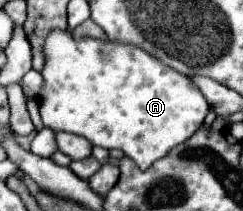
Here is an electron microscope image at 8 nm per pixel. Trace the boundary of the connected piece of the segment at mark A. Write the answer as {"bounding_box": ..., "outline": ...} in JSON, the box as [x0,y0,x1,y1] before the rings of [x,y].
{"bounding_box":[40,30,208,170],"outline":[[[52,30],[44,44],[44,56],[44,86],[40,98],[40,116],[44,126],[52,128],[54,132],[64,130],[84,136],[90,144],[102,146],[106,150],[118,148],[130,156],[140,166],[140,170],[146,170],[174,146],[188,140],[206,118],[208,102],[200,90],[186,76],[164,66],[160,60],[136,46],[100,42],[94,38],[76,42],[68,30]]]}

